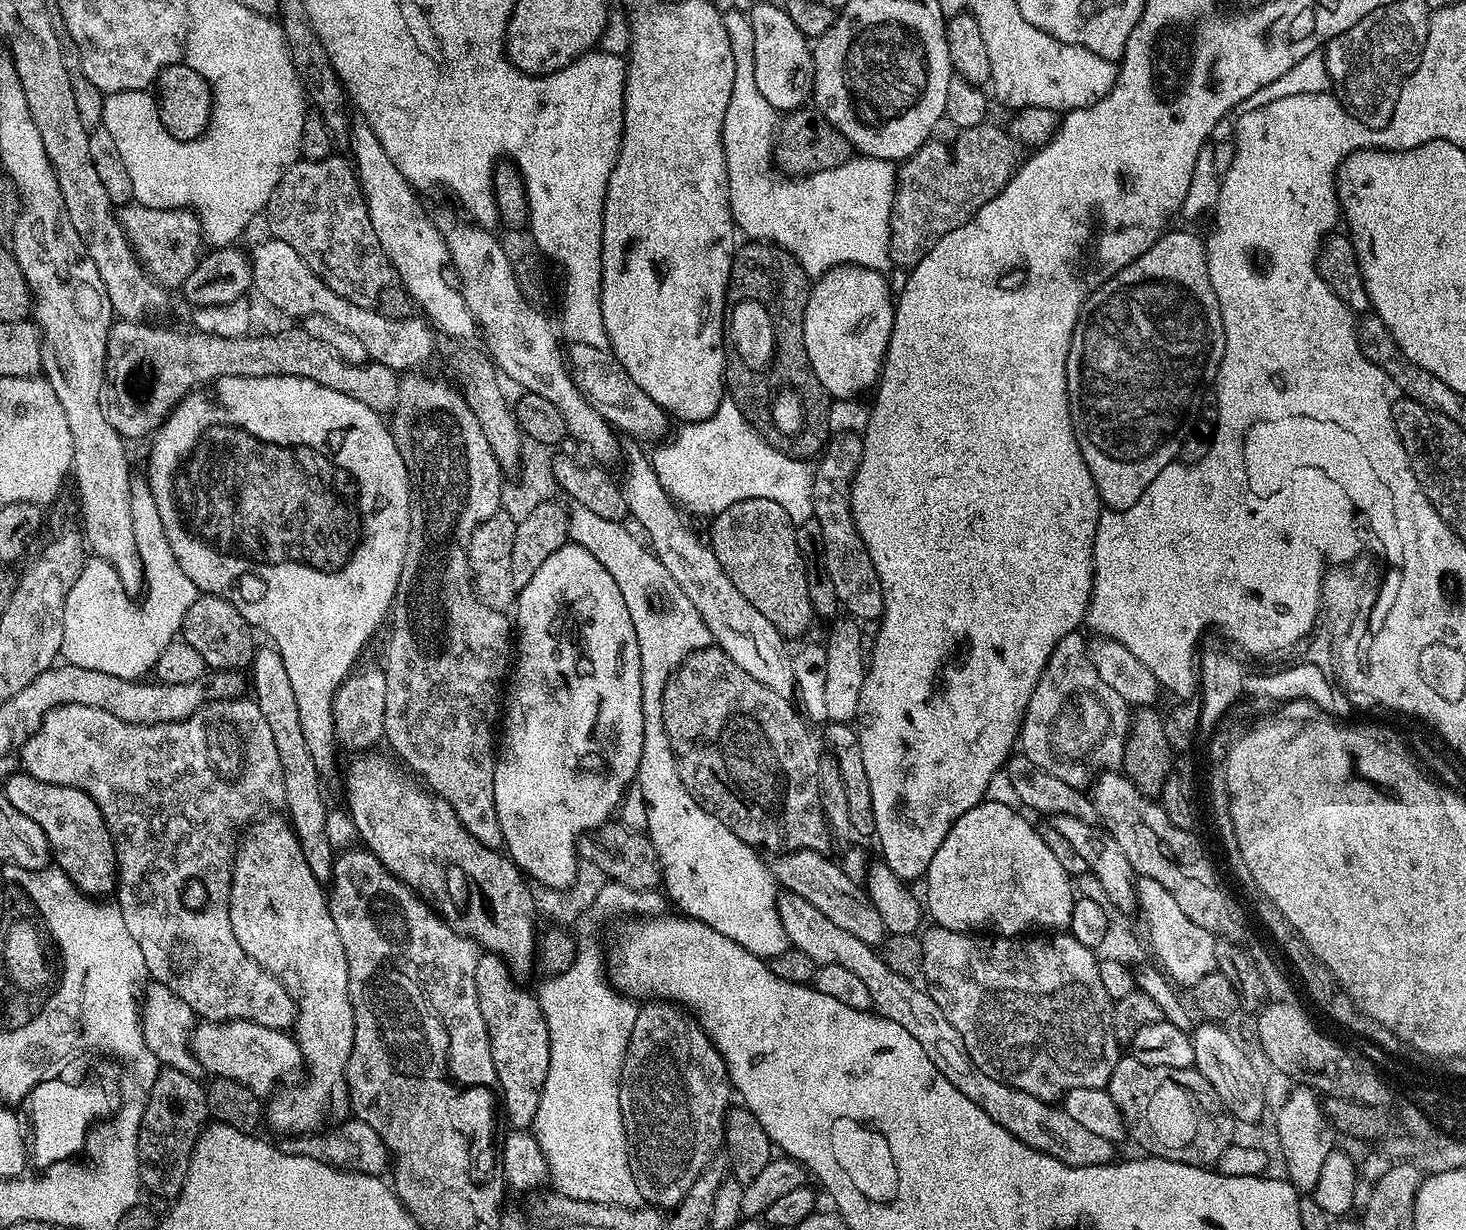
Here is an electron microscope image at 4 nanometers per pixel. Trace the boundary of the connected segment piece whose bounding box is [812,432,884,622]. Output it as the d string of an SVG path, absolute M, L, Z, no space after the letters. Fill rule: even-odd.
M841 432L827 441L812 477L812 514L822 526L822 542L828 540L825 562L832 583L831 595L840 599L841 609L849 617L860 622L876 622L884 614L882 582L878 582L878 570L874 570L874 562L870 562L852 513L852 479L862 462L863 449L863 439L854 432Z

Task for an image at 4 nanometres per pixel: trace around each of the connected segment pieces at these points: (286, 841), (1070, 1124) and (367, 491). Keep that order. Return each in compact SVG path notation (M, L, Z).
M268 814L263 818L255 821L247 829L248 832L243 833L242 839L239 841L236 858L232 865L232 889L230 890L230 926L234 926L234 938L238 938L238 946L242 946L242 950L246 950L246 954L250 958L254 958L254 962L258 962L258 966L262 966L278 981L281 986L290 994L290 998L296 1003L296 1023L294 1025L294 1039L296 1045L300 1048L303 1067L308 1067L308 1081L305 1084L300 1084L297 1088L284 1088L272 1093L266 1104L266 1124L269 1124L276 1132L284 1132L285 1137L290 1136L305 1136L308 1132L319 1132L329 1126L335 1125L337 1122L343 1122L349 1119L350 1105L348 1102L346 1082L346 1066L350 1058L350 1050L354 1046L354 1010L350 1002L350 990L348 989L348 971L346 970L346 950L342 950L342 938L338 938L338 930L334 926L334 918L328 909L328 898L325 889L322 887L321 881L314 878L314 874L310 866L307 865L307 860L304 857L302 846L299 844L299 838L294 833L291 824L283 815Z
M784 894L779 897L778 907L780 921L791 947L802 950L802 954L810 954L817 966L829 964L851 970L865 984L866 990L870 990L872 1008L879 1015L890 1018L890 1022L898 1022L902 1030L907 1030L922 1045L922 1050L926 1050L930 1062L938 1066L942 1075L954 1082L954 1086L958 1086L958 1090L962 1090L970 1102L982 1106L982 1110L986 1110L986 1114L990 1114L998 1126L1010 1130L1014 1138L1026 1142L1026 1146L1034 1150L1050 1154L1050 1158L1058 1158L1058 1162L1066 1162L1066 1166L1098 1166L1113 1163L1117 1159L1117 1145L1113 1141L1086 1130L1086 1126L1070 1118L1063 1107L1034 1098L978 1070L974 1058L970 1058L966 1050L966 1042L962 1042L962 1034L950 1026L946 1014L938 1010L938 1002L934 1002L932 995L915 979L894 974L894 970L886 966L883 955L873 945L854 938L854 934L849 934L847 930L841 930L834 922L830 922L830 918L826 918L826 914L822 914L822 910L818 910L818 906L810 906L806 898Z
M227 376L221 380L213 380L207 386L201 386L188 393L171 412L164 418L163 424L156 429L151 437L152 449L148 452L148 469L146 475L148 485L154 494L154 506L158 506L158 514L162 518L162 530L166 530L166 542L170 542L170 550L174 550L174 558L178 558L178 566L182 566L182 574L194 582L197 593L206 596L217 596L226 598L246 618L246 622L252 625L257 633L265 632L269 636L275 649L280 652L282 661L286 666L286 671L290 676L291 687L298 700L299 719L302 730L306 736L306 743L310 755L314 760L314 766L320 772L321 777L328 778L328 775L336 768L336 750L338 743L335 736L334 714L332 713L332 699L335 698L336 691L350 673L357 667L356 659L360 656L360 651L372 640L372 635L380 628L380 623L389 619L392 611L392 600L396 597L398 582L402 574L402 562L408 552L408 531L410 530L410 518L408 517L409 507L406 505L406 473L402 458L396 451L396 443L390 438L390 428L385 417L381 413L370 410L370 406L358 402L358 398L349 398L347 394L338 394L338 390L330 390L327 386L318 386L318 382L310 382L310 378L298 378L297 376L267 376L266 378L242 378L241 376Z

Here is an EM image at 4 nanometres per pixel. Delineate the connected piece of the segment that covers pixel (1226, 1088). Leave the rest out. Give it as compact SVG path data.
M1200 1022L1193 1027L1190 1035L1194 1046L1194 1067L1212 1084L1224 1107L1237 1121L1252 1124L1264 1112L1264 1084L1260 1072L1252 1060L1240 1049L1240 1044L1227 1032L1227 1027L1216 1022Z

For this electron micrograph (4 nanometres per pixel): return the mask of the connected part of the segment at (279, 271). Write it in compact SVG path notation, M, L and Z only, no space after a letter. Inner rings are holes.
M267 238L250 252L252 261L252 288L272 308L285 312L288 316L303 318L322 314L322 318L330 318L342 330L354 334L366 346L366 354L373 364L386 366L391 372L408 374L420 370L424 363L436 352L437 333L427 319L413 314L410 318L386 318L376 308L354 306L354 302L346 302L342 294L334 294L326 282L322 282L312 273L310 266L302 262L298 250L286 246L286 242L275 238Z

